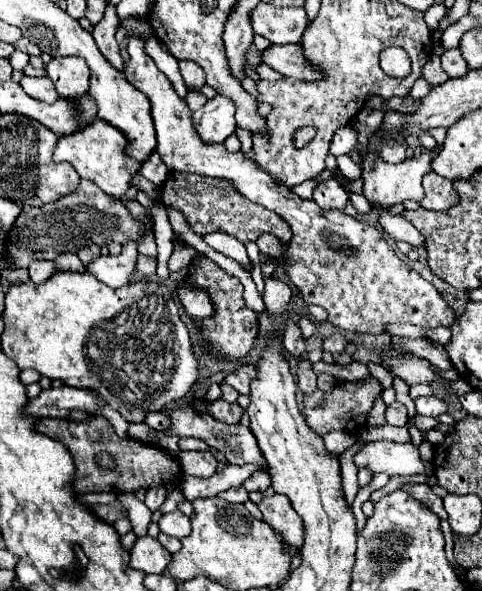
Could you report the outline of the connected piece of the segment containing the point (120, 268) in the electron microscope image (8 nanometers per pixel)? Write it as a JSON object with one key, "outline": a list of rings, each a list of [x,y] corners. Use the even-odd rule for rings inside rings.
{"outline":[[[130,241],[123,245],[120,256],[100,256],[86,268],[86,272],[94,274],[98,280],[106,282],[112,288],[120,288],[132,280],[132,272],[136,270],[136,258],[138,250],[134,242]]]}

